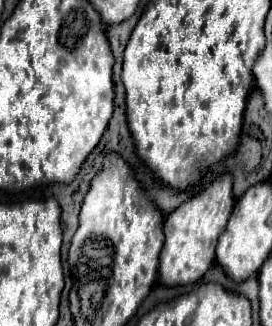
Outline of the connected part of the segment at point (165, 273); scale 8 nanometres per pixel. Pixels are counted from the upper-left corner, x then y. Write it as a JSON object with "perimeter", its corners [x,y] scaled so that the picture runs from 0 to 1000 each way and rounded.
{"perimeter":[[[831,531],[801,543],[772,574],[757,574],[721,604],[676,617],[640,653],[618,660],[603,684],[603,758],[588,776],[588,862],[610,880],[654,880],[721,868],[787,807],[787,764],[816,702],[860,635],[853,543]]]}

